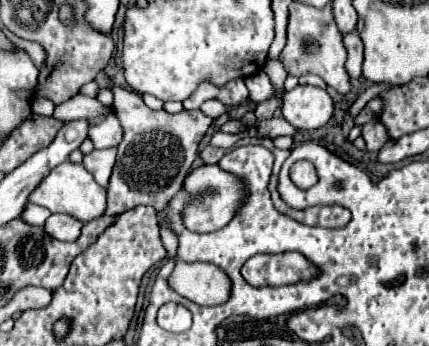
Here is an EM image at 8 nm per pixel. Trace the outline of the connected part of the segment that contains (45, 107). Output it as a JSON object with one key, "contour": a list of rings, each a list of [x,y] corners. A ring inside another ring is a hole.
{"contour":[[[34,99],[32,101],[32,111],[38,113],[38,115],[44,115],[44,117],[52,117],[54,115],[54,103],[52,101],[46,101],[46,99]]]}

